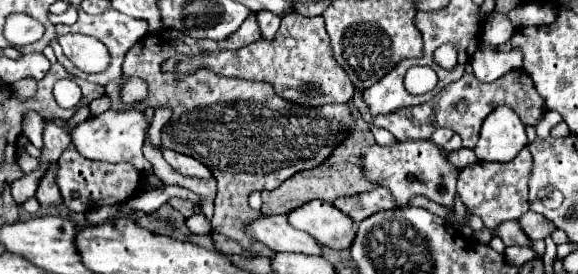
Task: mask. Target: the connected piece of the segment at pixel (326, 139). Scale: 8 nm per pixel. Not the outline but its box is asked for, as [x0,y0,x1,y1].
[123,17,353,258]

